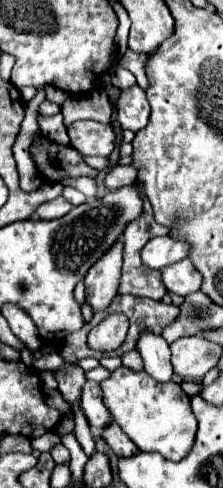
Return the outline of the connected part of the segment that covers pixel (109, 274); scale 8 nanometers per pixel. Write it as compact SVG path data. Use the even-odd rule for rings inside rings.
M118 240L86 274L86 302L92 306L92 312L102 312L104 308L110 306L110 300L118 294L118 280L120 280L120 270L122 270L122 240Z

